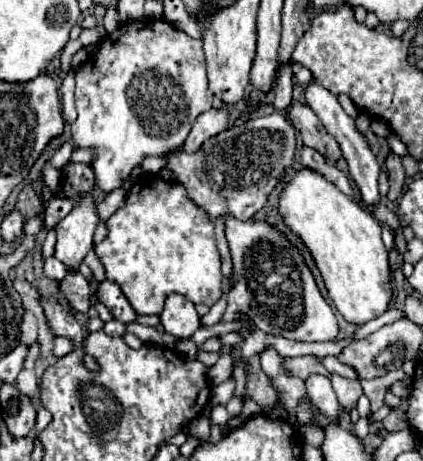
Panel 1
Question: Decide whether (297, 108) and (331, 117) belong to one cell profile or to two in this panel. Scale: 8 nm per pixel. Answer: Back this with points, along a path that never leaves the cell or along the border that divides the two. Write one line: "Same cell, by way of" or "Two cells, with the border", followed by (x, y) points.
Two cells, with the border (306, 104), (320, 118), (326, 130), (336, 138), (342, 149), (343, 157)

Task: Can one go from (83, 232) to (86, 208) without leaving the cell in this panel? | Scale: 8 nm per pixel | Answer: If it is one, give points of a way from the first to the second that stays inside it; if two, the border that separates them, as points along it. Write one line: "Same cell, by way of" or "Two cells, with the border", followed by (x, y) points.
Same cell, by way of (81, 221)

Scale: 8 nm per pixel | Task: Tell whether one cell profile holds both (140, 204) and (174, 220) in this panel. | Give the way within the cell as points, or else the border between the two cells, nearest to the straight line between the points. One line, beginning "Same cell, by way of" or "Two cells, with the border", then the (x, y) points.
Same cell, by way of (157, 213)

